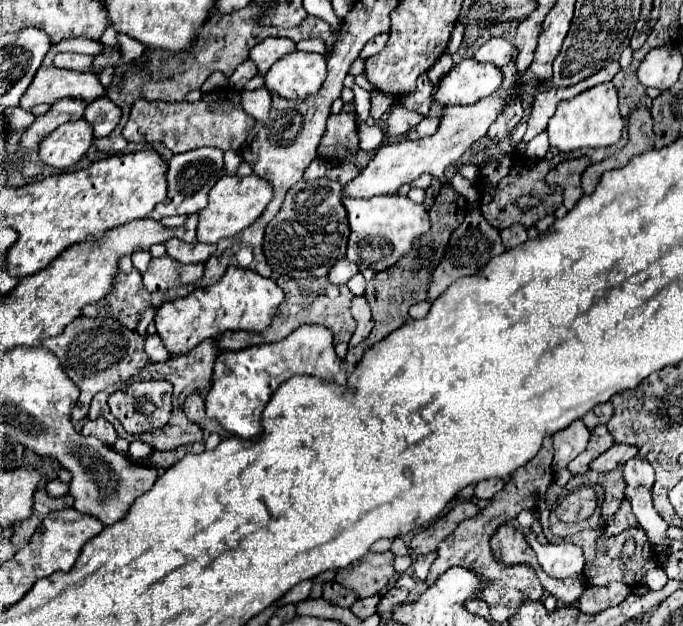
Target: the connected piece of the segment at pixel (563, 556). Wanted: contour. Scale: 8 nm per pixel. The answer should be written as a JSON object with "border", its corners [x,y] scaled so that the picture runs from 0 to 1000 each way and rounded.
{"border":[[[777,848],[772,851],[772,867],[777,871],[777,877],[786,887],[789,903],[795,906],[795,912],[813,925],[827,925],[836,919],[854,919],[854,903],[857,903],[857,890],[851,874],[839,871],[839,867],[789,867],[786,855]]]}

